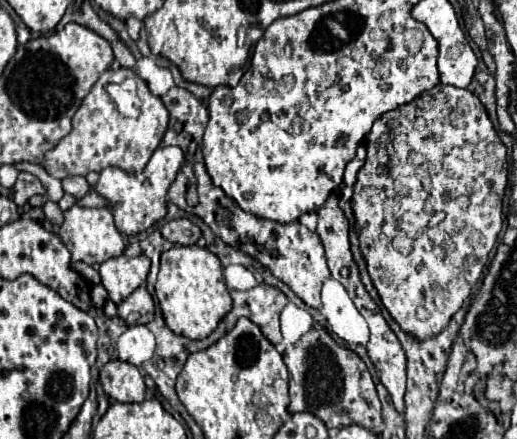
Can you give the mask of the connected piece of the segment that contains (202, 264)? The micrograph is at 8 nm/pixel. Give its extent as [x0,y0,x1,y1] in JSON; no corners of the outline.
[155,246,231,340]

